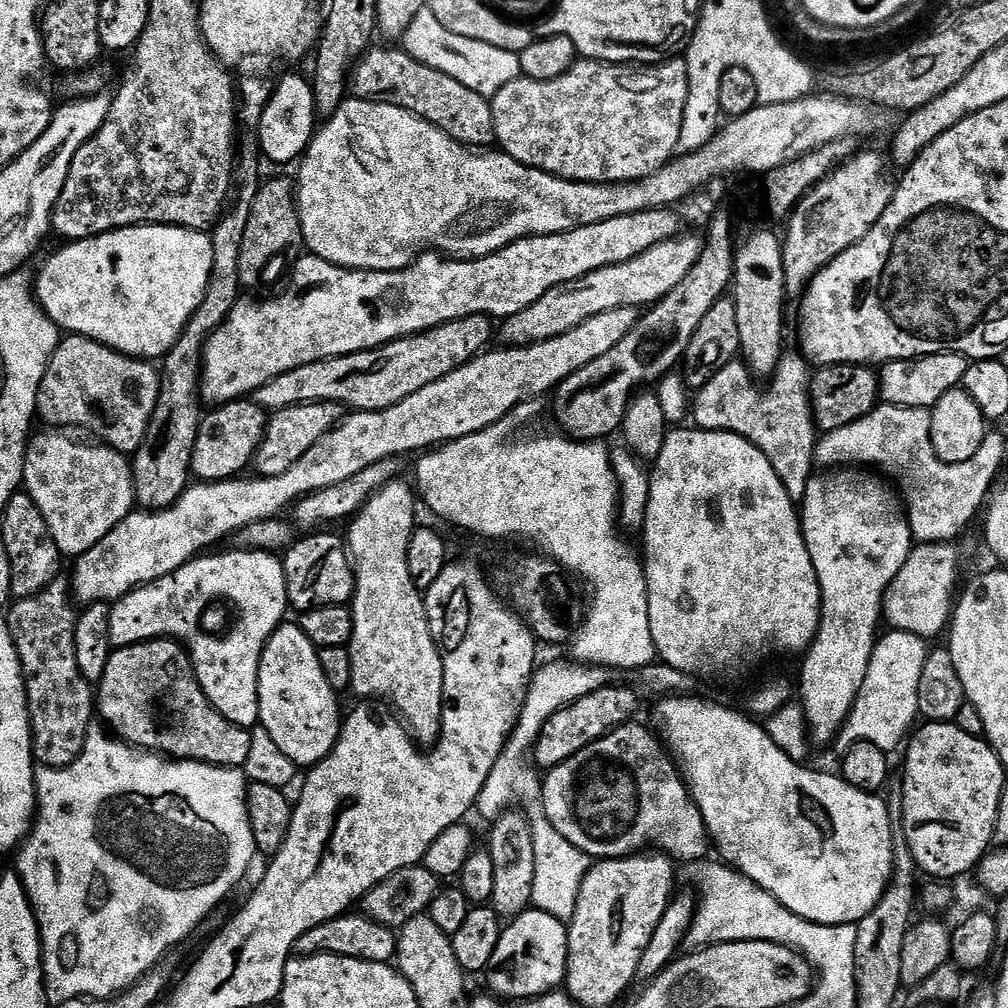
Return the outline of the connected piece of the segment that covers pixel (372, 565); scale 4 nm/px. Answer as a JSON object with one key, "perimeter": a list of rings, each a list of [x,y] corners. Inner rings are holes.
{"perimeter":[[[404,482],[388,484],[382,491],[375,492],[347,525],[349,528],[346,547],[354,561],[354,591],[350,601],[350,688],[360,696],[377,696],[380,700],[388,700],[409,724],[407,727],[410,729],[411,739],[421,745],[432,746],[440,738],[440,711],[443,709],[444,700],[443,658],[429,627],[425,597],[421,589],[414,586],[408,565],[408,547],[418,524],[415,516],[418,500],[413,489],[409,488]]]}

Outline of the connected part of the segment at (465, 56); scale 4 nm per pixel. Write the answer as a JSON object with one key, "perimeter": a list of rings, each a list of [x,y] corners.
{"perimeter":[[[417,18],[405,32],[402,46],[412,59],[420,63],[423,63],[426,58],[432,58],[436,64],[444,68],[444,75],[454,77],[473,95],[481,99],[484,97],[485,100],[496,96],[498,90],[505,88],[509,82],[521,75],[520,57],[517,53],[498,51],[494,47],[474,43],[460,35],[448,33],[444,27],[431,18]]]}

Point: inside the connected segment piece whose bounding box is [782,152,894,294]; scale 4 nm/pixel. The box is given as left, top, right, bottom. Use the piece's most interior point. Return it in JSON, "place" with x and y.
{"place":[833,217]}

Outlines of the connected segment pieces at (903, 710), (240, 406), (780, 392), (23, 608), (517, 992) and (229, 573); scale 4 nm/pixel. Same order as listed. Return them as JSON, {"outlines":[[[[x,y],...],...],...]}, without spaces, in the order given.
{"outlines":[[[[868,668],[862,690],[837,735],[839,751],[848,751],[856,744],[870,744],[883,752],[895,753],[894,750],[905,743],[915,725],[914,720],[919,717],[923,669]]],[[[248,398],[221,404],[203,417],[192,455],[191,475],[200,482],[229,481],[239,477],[244,467],[253,463],[260,443],[264,441],[266,412]]],[[[800,358],[781,359],[780,367],[771,377],[772,385],[765,392],[748,388],[753,380],[749,369],[736,367],[725,367],[719,375],[711,376],[708,383],[695,393],[695,427],[706,432],[736,432],[739,436],[745,436],[753,446],[762,450],[762,454],[766,454],[784,481],[788,493],[793,498],[803,497],[814,476],[812,468],[818,443],[818,425],[814,419],[809,392],[809,365]]],[[[60,582],[49,584],[39,595],[17,599],[7,613],[8,629],[12,631],[12,640],[20,655],[20,669],[24,671],[24,688],[28,692],[28,719],[32,721],[32,750],[35,759],[45,768],[71,766],[84,752],[88,729],[94,724],[92,720],[94,688],[79,670],[74,616],[71,616],[73,601],[70,599],[69,589],[67,587],[64,589],[60,584]]],[[[535,910],[523,912],[509,924],[512,925],[501,931],[500,941],[486,969],[488,984],[493,988],[491,991],[497,997],[509,996],[523,1002],[559,989],[565,983],[567,970],[567,927],[548,913]]],[[[256,550],[253,556],[244,556],[240,552],[226,552],[222,556],[204,554],[181,566],[171,576],[156,583],[145,584],[132,591],[111,605],[109,614],[109,642],[113,649],[129,648],[135,644],[144,644],[148,640],[163,640],[175,637],[176,628],[189,628],[190,631],[201,631],[200,620],[188,614],[192,600],[208,600],[215,605],[223,602],[228,596],[246,596],[248,606],[258,604],[258,610],[242,610],[238,619],[248,628],[258,628],[246,636],[248,650],[244,653],[244,668],[210,668],[208,664],[195,670],[197,682],[207,696],[216,714],[226,718],[229,725],[237,729],[250,730],[260,718],[260,703],[257,694],[259,662],[264,648],[273,632],[285,623],[288,603],[288,587],[284,577],[284,562],[279,555],[271,551]]]]}

